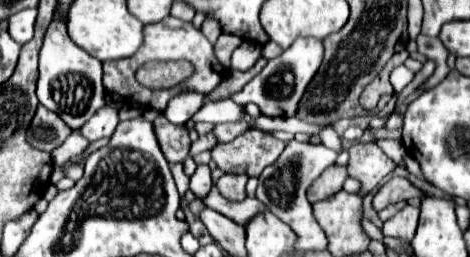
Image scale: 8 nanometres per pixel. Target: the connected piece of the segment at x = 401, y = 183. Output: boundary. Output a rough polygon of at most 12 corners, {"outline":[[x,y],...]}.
{"outline":[[391,178],[375,194],[379,212],[399,200],[423,196],[407,178]]}

